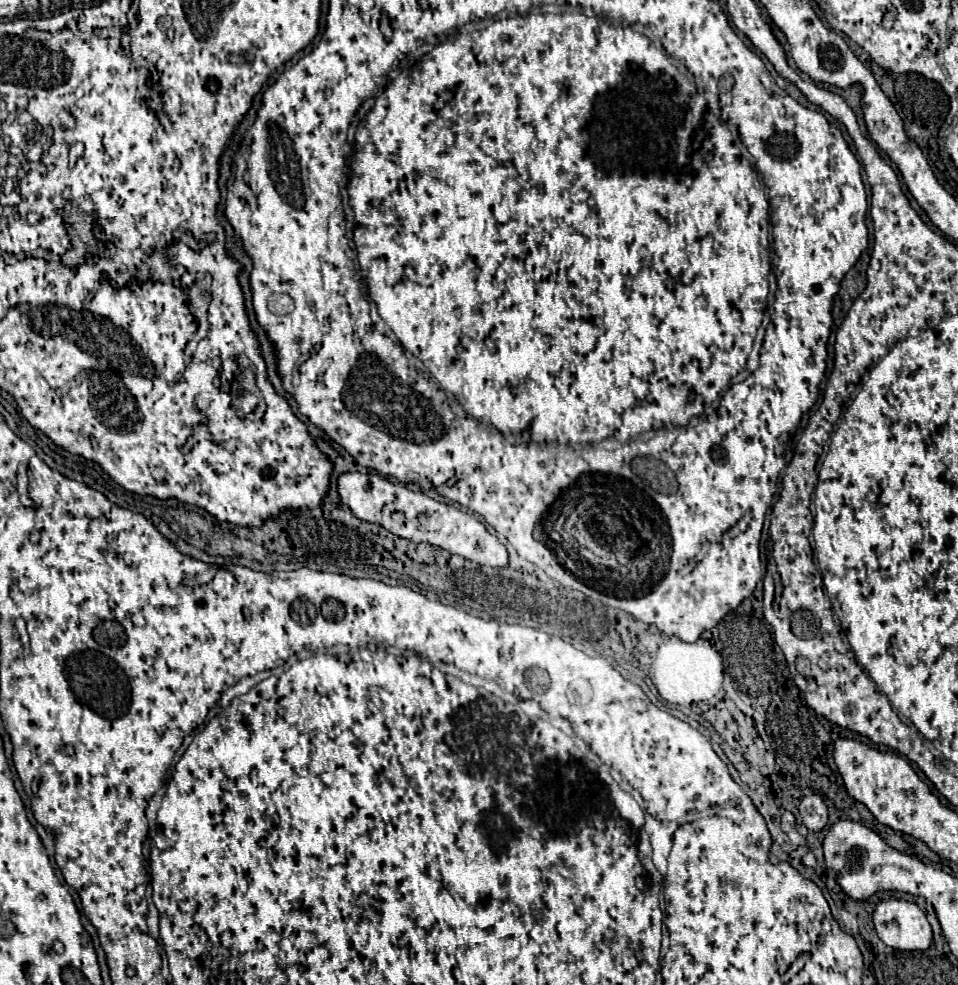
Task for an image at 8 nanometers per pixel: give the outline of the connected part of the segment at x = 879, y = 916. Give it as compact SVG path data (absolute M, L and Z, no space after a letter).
M882 899L874 907L872 921L878 937L898 951L926 951L932 943L932 929L916 903L906 899Z

